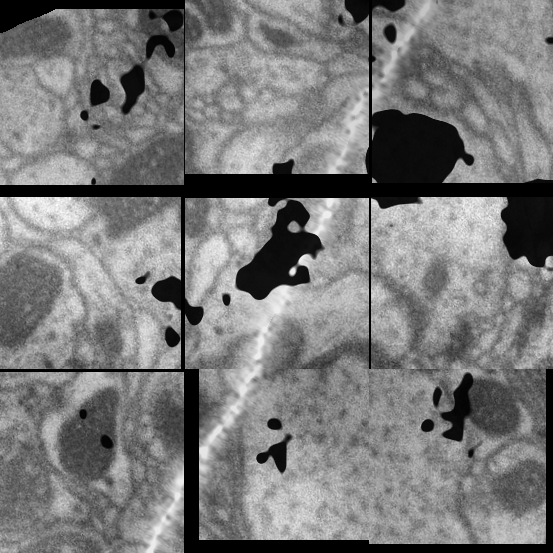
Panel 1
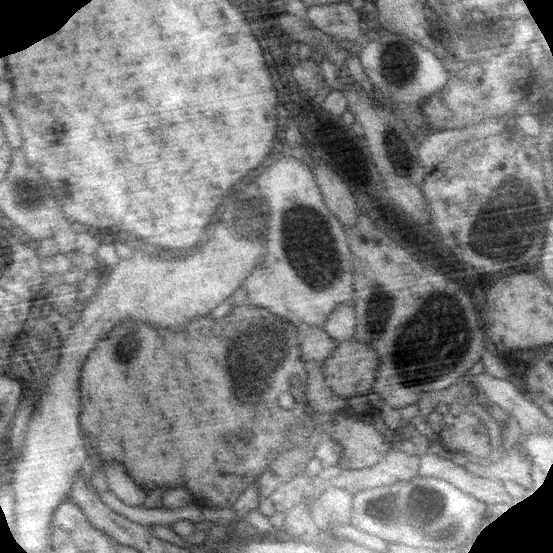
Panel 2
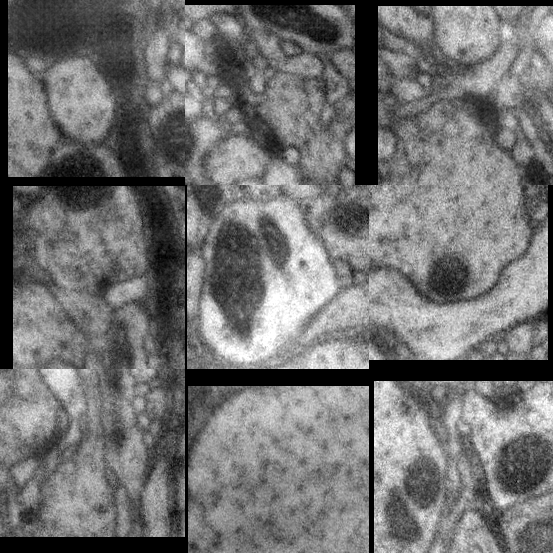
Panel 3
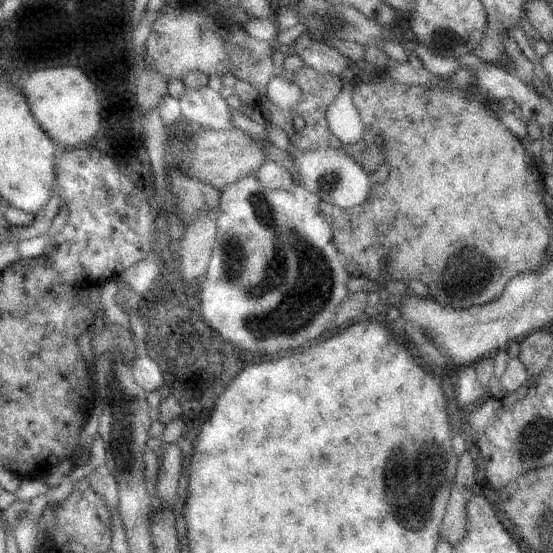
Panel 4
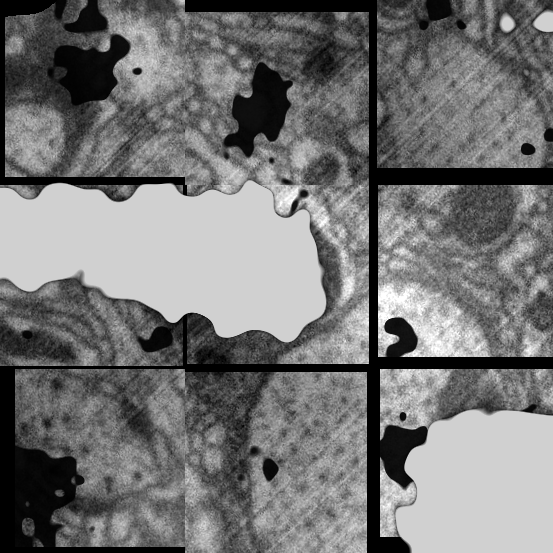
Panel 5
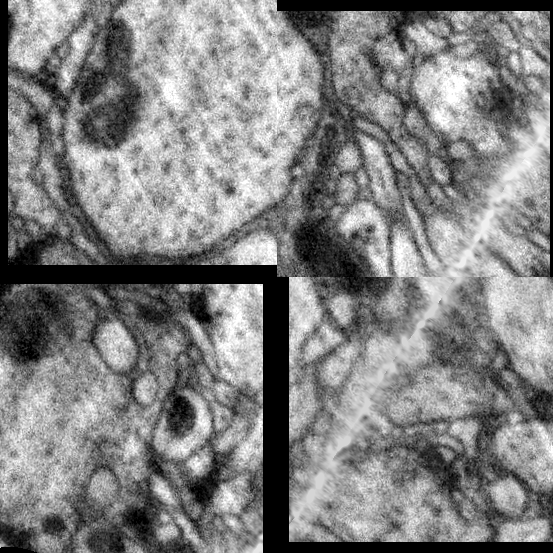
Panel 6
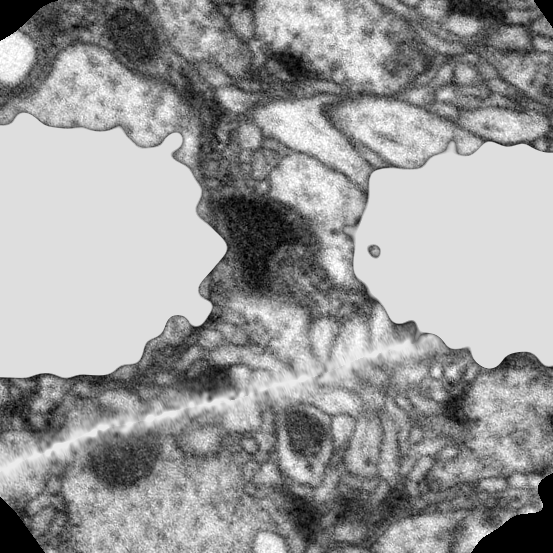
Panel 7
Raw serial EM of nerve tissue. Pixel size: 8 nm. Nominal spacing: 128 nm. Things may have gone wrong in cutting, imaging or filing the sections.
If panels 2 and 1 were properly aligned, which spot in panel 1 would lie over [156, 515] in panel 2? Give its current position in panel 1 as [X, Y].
[468, 70]

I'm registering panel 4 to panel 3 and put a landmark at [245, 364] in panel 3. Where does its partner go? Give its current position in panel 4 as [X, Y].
[243, 365]

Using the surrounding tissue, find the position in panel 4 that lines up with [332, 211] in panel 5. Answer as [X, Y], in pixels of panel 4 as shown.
[341, 228]

